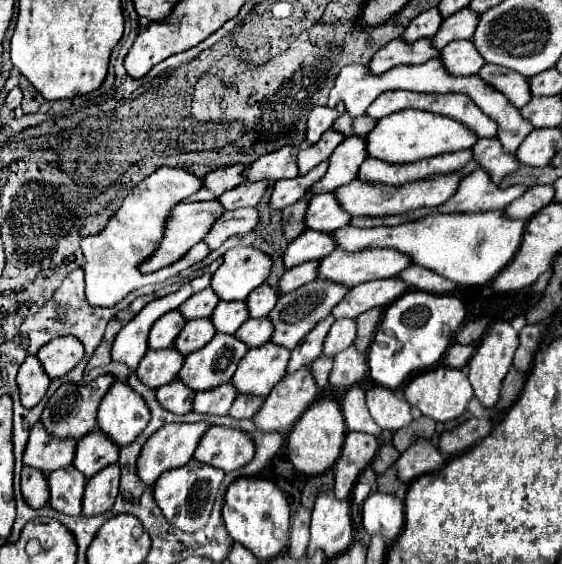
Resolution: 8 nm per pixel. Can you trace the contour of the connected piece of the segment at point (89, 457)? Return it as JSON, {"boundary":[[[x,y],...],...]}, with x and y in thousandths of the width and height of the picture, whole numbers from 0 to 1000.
{"boundary":[[[176,762],[162,766],[162,773],[148,773],[137,784],[137,801],[130,826],[151,844],[162,848],[176,833],[190,830],[190,823],[205,823],[212,812],[212,794],[190,780]]]}

